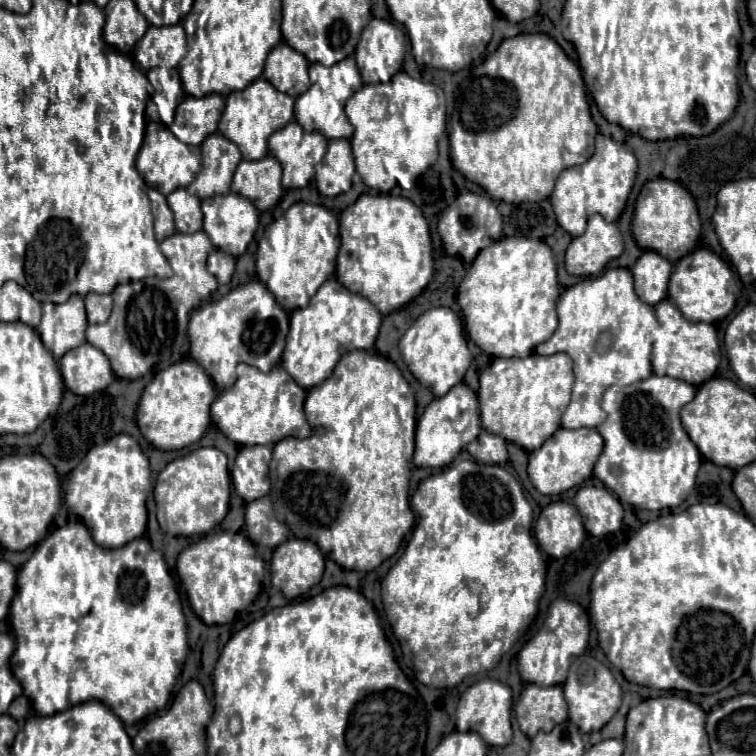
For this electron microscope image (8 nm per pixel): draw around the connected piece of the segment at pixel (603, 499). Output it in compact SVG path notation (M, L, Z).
M581 487L573 505L583 517L583 525L591 535L609 535L621 529L623 507L619 499L605 487Z

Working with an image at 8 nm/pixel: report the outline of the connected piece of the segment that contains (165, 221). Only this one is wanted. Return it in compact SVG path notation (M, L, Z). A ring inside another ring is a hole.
M149 189L147 195L151 199L151 209L153 209L153 219L155 219L155 237L157 237L157 241L163 241L175 233L173 213L171 213L163 193L159 193L157 189Z

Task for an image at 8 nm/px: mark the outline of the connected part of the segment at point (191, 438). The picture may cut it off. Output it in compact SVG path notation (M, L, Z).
M183 359L155 373L153 381L143 389L137 409L137 425L143 437L157 449L179 451L191 447L203 437L211 423L209 405L215 395L215 385L211 377L207 377L205 369L191 359Z

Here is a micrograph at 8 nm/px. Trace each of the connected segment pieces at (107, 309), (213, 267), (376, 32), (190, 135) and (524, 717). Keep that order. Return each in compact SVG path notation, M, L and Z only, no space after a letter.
M89 293L85 297L85 309L87 309L87 319L89 323L105 323L111 315L111 295L97 295Z
M215 249L215 251L211 251L211 255L207 259L207 269L209 269L209 273L213 273L217 277L217 281L221 285L227 285L235 271L235 259L231 255Z
M371 19L355 49L365 83L387 83L403 65L403 31L385 19Z
M207 95L201 99L187 97L175 111L175 121L169 129L179 141L199 145L205 141L205 137L217 131L223 105L225 99L221 95Z
M527 685L515 705L515 717L527 737L535 737L539 731L551 731L555 725L567 721L563 689L559 685Z

